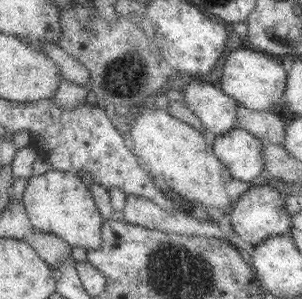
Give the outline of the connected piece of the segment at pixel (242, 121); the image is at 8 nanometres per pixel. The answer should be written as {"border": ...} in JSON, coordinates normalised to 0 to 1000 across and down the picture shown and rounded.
{"border":[[[791,355],[781,368],[781,431],[808,431],[874,478],[940,485],[947,411],[924,375],[848,375]]]}

